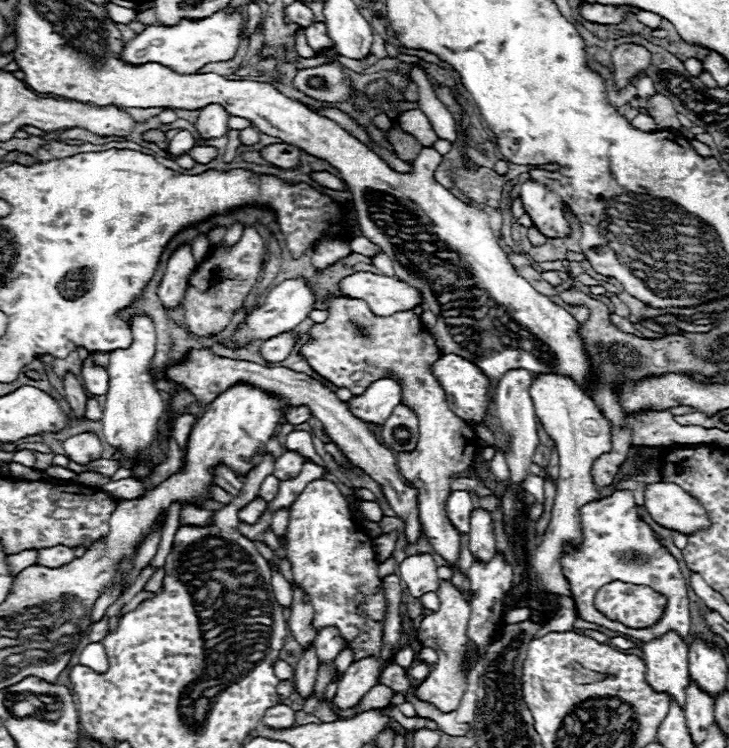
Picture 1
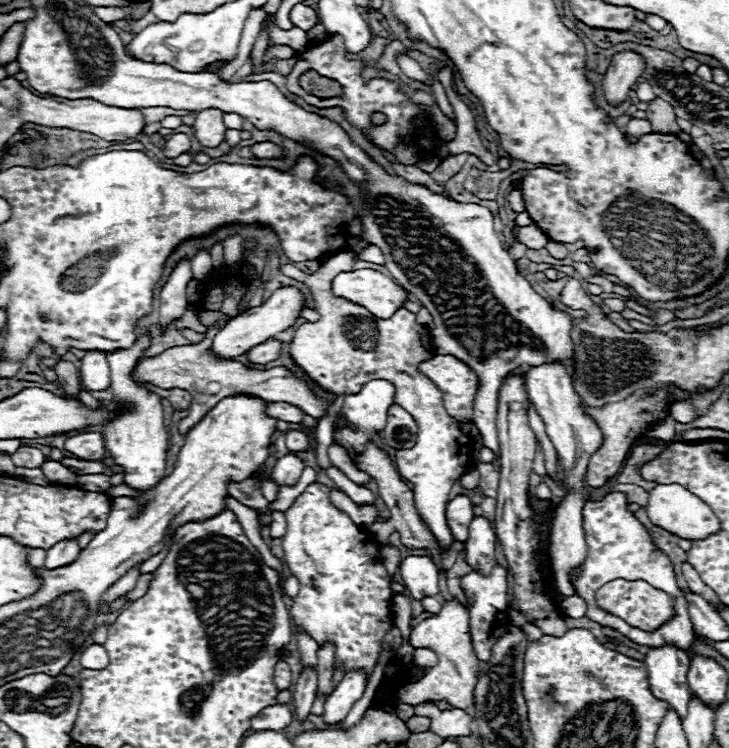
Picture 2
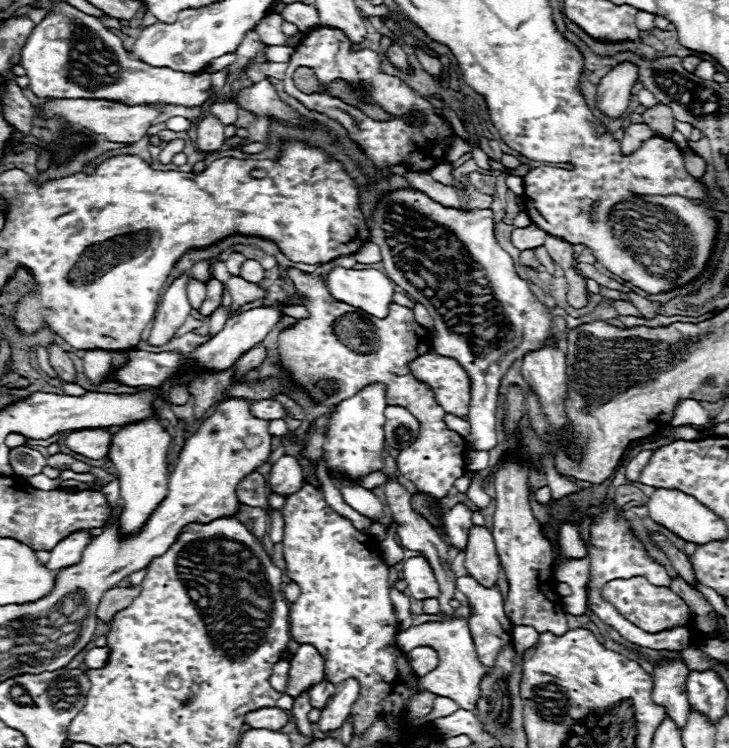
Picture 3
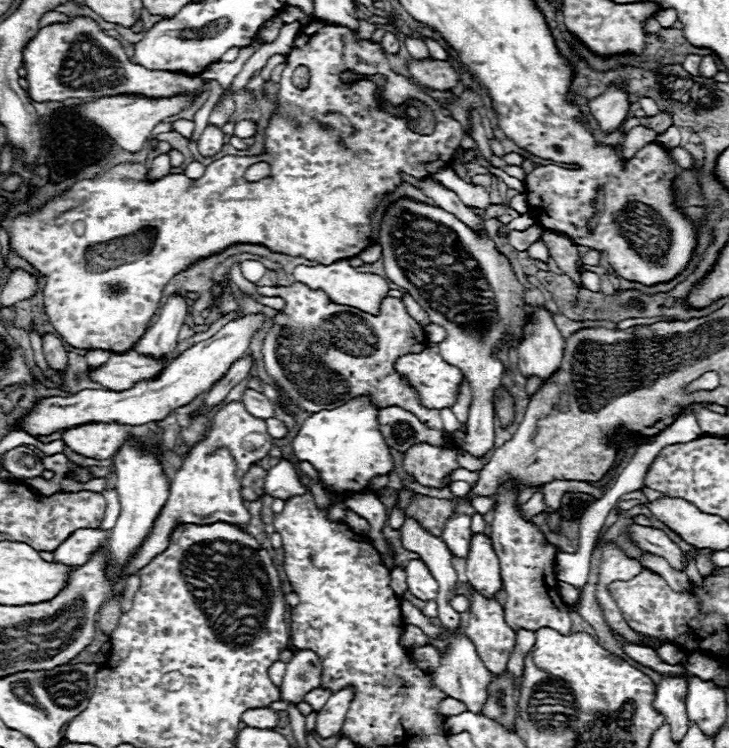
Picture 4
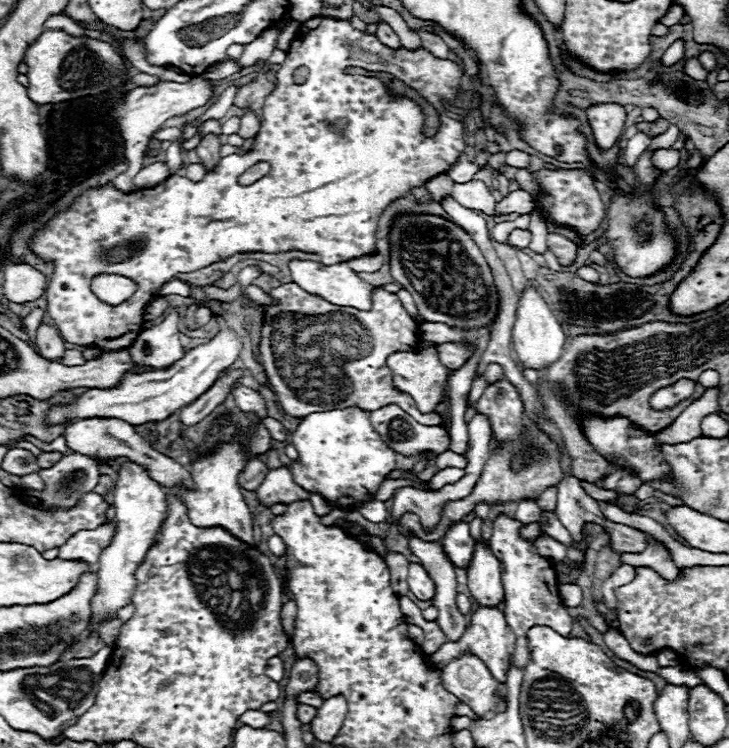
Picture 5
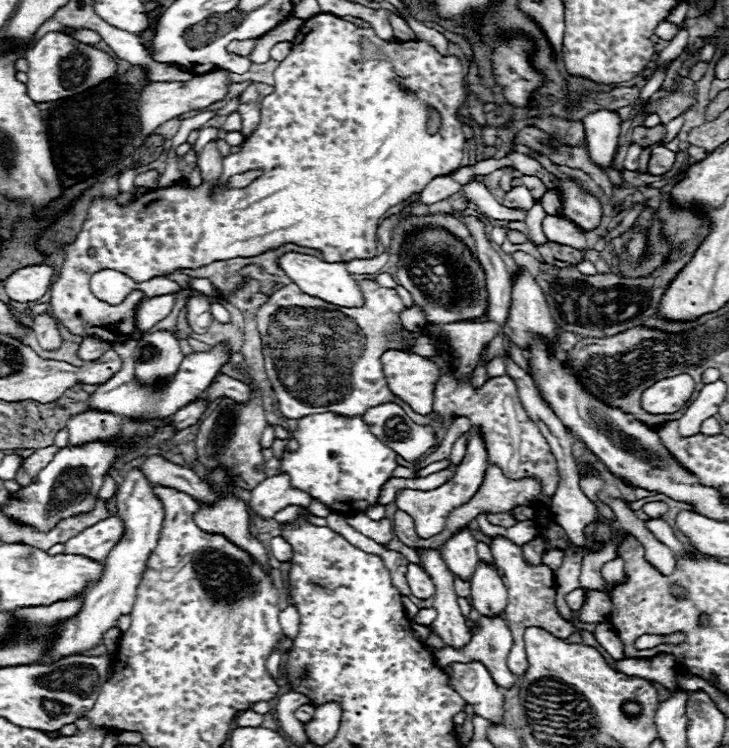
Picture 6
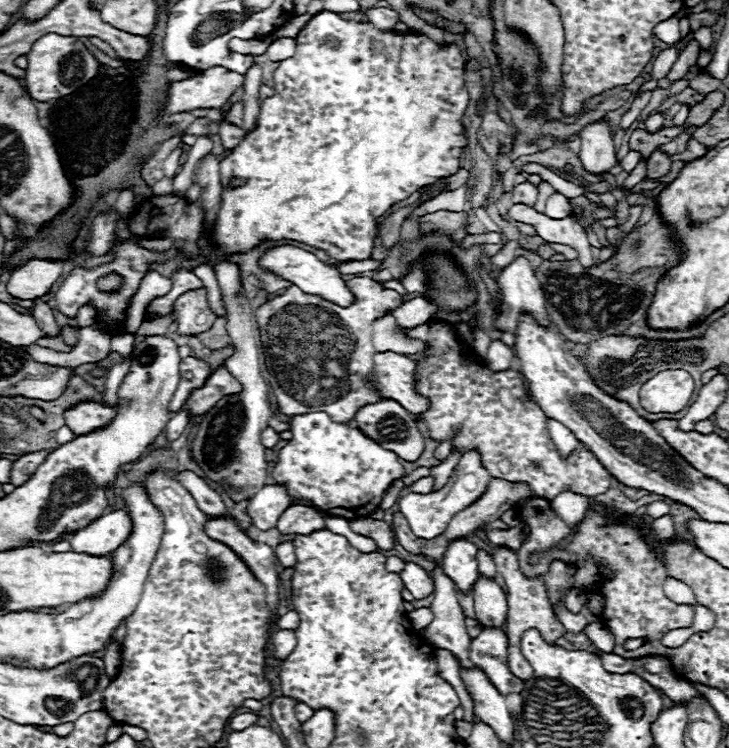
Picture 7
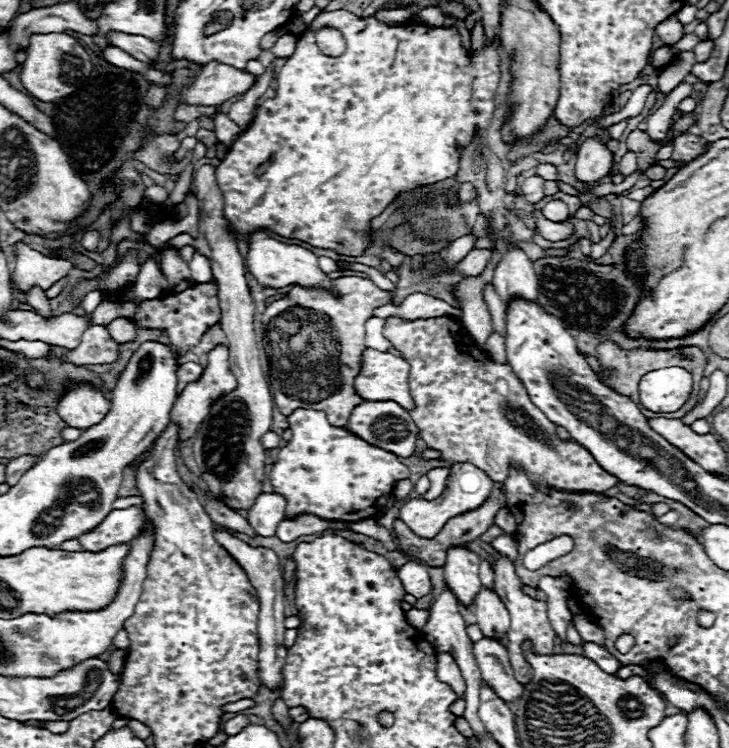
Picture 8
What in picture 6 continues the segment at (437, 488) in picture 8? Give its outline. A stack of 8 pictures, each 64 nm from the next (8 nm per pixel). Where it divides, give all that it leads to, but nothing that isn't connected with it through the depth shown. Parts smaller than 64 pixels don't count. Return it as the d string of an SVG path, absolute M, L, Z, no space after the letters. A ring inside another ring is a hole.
M460 436L454 446L452 446L452 452L450 452L450 466L448 468L454 468L462 458L464 458L464 452L466 452L466 438Z

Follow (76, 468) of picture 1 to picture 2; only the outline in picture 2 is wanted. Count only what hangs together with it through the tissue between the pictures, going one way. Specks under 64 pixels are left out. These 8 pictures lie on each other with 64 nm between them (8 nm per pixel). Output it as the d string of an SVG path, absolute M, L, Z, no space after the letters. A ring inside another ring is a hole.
M64 456L60 460L60 464L70 468L74 474L108 474L110 476L110 470L104 464L100 464L100 462L84 462L84 460L76 460L76 458Z

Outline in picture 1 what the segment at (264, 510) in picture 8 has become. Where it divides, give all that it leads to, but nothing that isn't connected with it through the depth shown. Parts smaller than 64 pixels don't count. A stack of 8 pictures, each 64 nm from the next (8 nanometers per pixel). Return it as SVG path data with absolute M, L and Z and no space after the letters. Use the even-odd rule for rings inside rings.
M288 450L288 452L284 452L280 458L276 458L276 462L274 462L274 476L276 476L280 482L284 482L284 480L294 480L294 478L300 474L302 466L304 466L304 456L298 454L298 452Z

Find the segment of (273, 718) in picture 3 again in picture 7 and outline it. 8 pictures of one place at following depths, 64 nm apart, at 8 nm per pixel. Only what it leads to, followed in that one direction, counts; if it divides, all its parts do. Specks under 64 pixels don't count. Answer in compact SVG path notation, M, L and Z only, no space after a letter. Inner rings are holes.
M238 714L238 716L234 716L232 720L230 720L230 724L228 724L228 728L232 730L232 732L238 732L238 728L248 728L250 724L256 724L256 718L258 716L254 716L254 714Z

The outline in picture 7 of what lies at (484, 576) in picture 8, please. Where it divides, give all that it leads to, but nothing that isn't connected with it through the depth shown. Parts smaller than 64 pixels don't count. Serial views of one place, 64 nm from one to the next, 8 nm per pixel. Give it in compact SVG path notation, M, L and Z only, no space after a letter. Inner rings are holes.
M478 550L478 572L486 578L494 578L496 576L496 566L494 566L494 560L488 552L484 550Z

